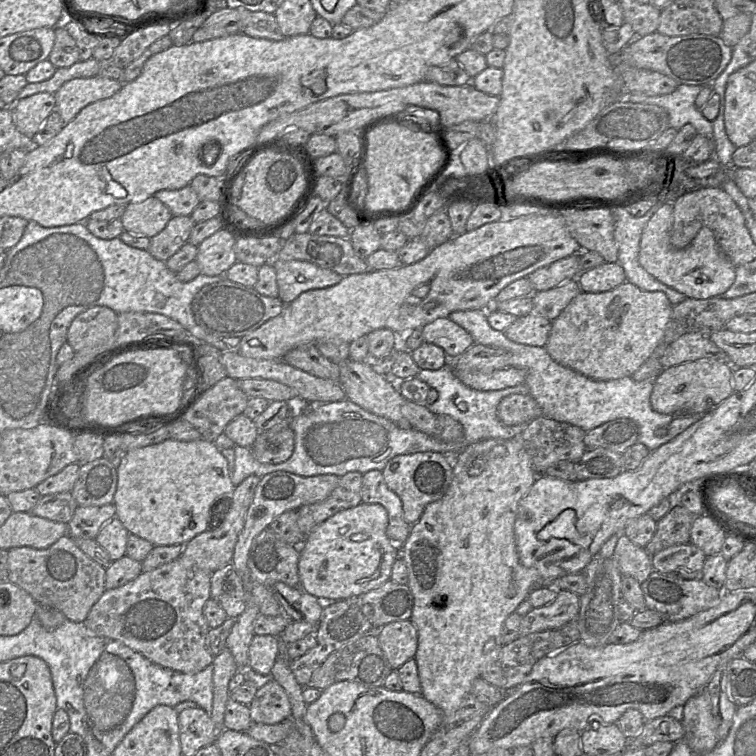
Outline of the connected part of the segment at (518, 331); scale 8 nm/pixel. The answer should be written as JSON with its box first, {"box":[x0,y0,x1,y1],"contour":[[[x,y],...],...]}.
{"box":[503,314,552,347],"contour":[[[528,314],[518,317],[503,332],[511,341],[528,346],[545,347],[552,321],[542,316]]]}

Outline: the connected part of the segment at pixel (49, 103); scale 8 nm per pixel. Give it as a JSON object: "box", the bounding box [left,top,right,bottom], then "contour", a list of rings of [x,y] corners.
{"box":[11,92,55,137],"contour":[[[40,92],[18,99],[11,108],[18,131],[33,137],[50,113],[55,110],[55,96],[49,92]]]}

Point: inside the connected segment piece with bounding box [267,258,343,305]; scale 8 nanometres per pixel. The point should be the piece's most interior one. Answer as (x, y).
(293, 277)

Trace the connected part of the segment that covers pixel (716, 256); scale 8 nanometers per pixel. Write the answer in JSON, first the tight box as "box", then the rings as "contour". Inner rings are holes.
{"box":[639,202,736,299],"contour":[[[664,202],[644,227],[640,240],[639,263],[657,280],[688,298],[706,299],[720,296],[735,281],[736,267],[722,254],[713,232],[706,227],[684,249],[675,249],[670,243],[673,223],[673,204]]]}

